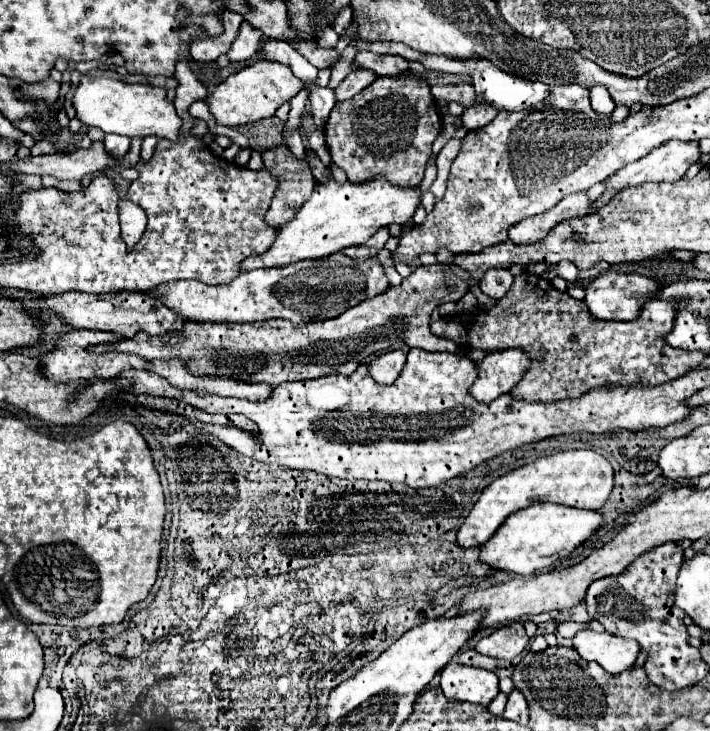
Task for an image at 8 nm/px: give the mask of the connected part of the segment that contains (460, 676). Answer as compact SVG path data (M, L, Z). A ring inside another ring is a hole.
M456 662L446 664L442 670L440 688L452 700L466 700L488 706L498 696L498 676L484 668L462 666Z

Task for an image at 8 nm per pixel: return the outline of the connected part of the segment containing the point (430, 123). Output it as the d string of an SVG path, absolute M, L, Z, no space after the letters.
M382 76L352 100L336 102L324 136L332 162L346 172L350 182L362 184L382 174L396 186L418 186L440 130L442 118L426 82Z

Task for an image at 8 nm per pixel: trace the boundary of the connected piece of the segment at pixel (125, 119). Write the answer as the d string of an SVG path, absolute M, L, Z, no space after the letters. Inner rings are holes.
M82 74L80 84L74 94L76 118L86 126L96 126L104 132L114 132L122 136L158 136L176 142L182 126L180 116L174 110L174 104L166 98L166 88L156 88L150 84L126 84L114 78L88 78Z

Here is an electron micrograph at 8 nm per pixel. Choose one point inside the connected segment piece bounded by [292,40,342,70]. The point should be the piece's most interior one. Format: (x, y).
(321, 57)

